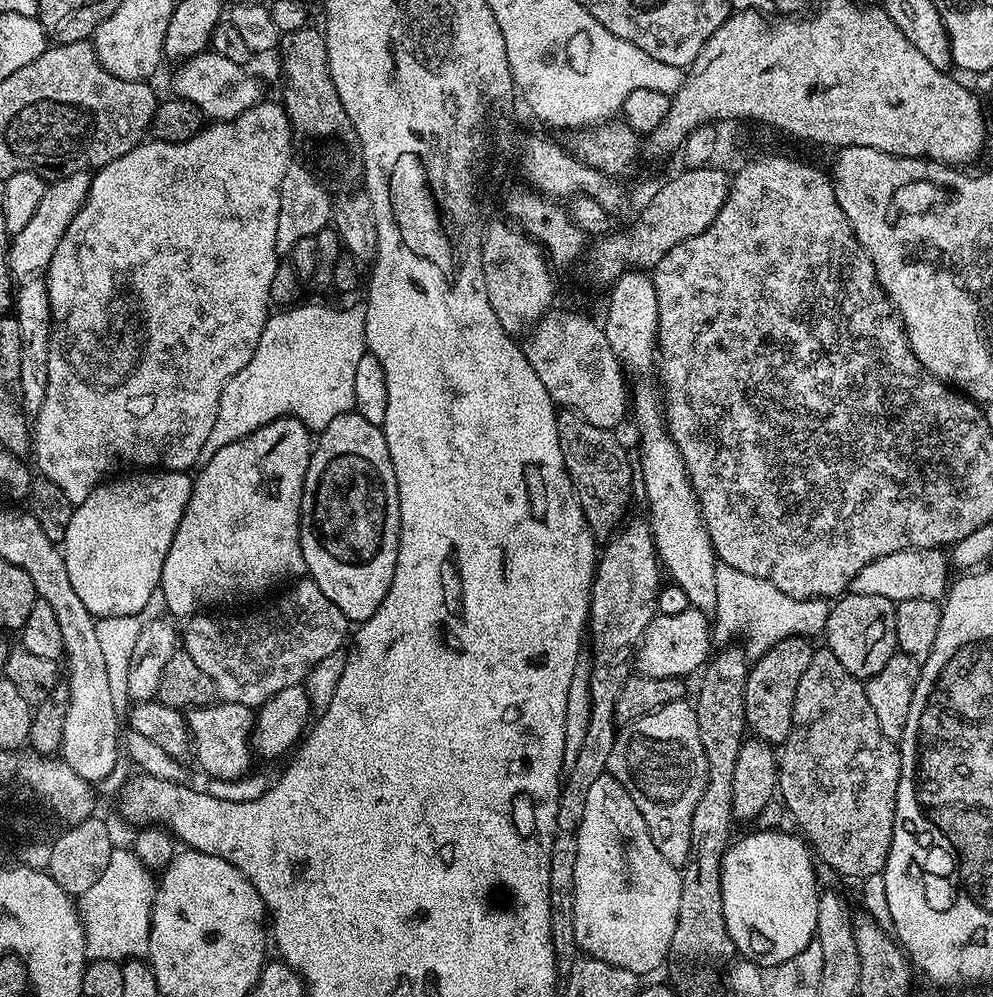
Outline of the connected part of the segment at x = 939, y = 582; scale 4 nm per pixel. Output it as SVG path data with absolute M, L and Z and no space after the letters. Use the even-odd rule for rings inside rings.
M907 548L894 554L886 554L858 570L852 580L852 592L858 594L878 594L893 602L910 598L926 598L937 602L945 599L950 588L948 580L950 556L944 548Z

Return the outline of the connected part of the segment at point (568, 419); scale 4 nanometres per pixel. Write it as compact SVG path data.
M557 411L556 425L558 446L562 446L564 465L576 500L582 506L588 529L597 541L607 541L629 515L628 499L632 496L632 480L634 484L633 461L632 464L628 461L628 452L616 441L615 431L594 426L594 422L586 422L586 418L577 412Z

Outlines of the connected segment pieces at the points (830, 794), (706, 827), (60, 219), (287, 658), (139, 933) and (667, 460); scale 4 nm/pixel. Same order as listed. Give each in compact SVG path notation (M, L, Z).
M817 647L806 674L798 682L792 730L778 752L778 796L787 815L789 812L796 819L799 831L819 861L821 858L840 876L853 876L856 882L862 882L867 876L881 875L888 861L899 781L900 749L897 741L882 734L862 681L852 676L830 649Z
M732 646L721 647L724 649L704 665L699 677L700 693L694 699L708 773L702 798L694 806L694 818L690 818L690 854L680 873L682 899L678 901L678 926L674 926L672 952L684 960L724 960L734 952L722 910L722 866L733 839L734 766L738 763L738 750L746 739L744 691L750 660L743 647L728 647Z
M79 172L61 180L53 180L45 187L42 202L38 202L38 210L34 210L34 218L30 218L25 228L18 230L18 234L11 237L8 246L8 269L17 281L23 282L35 277L39 268L40 271L47 269L54 250L58 250L62 234L66 234L70 222L86 202L91 185L92 176L88 172Z
M311 578L297 579L284 590L273 604L257 612L228 616L225 620L215 620L212 614L197 614L182 628L183 651L188 652L202 674L214 682L217 697L223 703L255 709L278 694L278 690L303 685L310 670L318 666L326 654L345 647L350 622Z
M113 847L110 863L98 882L78 898L80 921L84 927L84 954L88 960L123 962L147 957L152 903L158 887L152 876L131 847Z
M640 384L634 392L630 412L634 414L634 422L639 432L640 440L640 464L638 460L638 480L644 483L644 496L648 499L647 523L652 529L652 541L656 543L656 553L663 569L671 576L669 578L675 585L684 590L691 607L705 614L715 613L717 608L718 588L715 585L714 570L718 563L716 553L710 542L709 532L705 528L705 522L701 517L700 505L693 492L692 483L689 482L685 463L675 446L672 436L667 432L667 421L663 417L663 401L659 387L655 384Z

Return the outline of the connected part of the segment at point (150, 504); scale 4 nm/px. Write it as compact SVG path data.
M136 470L119 478L105 479L86 498L86 502L73 507L70 526L66 526L66 538L62 541L66 574L70 574L70 582L78 598L92 616L133 616L153 603L160 587L162 566L166 562L170 542L174 542L178 522L182 522L184 508L190 502L192 481L193 477L188 472Z

